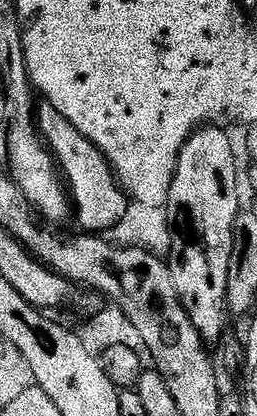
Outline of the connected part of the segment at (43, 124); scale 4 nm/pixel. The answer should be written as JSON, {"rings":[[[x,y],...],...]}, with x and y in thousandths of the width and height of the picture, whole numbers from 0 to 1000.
{"rings":[[[163,245],[140,260],[140,298],[163,334],[175,337],[175,351],[206,365],[206,380],[222,385],[222,397],[237,404],[241,423],[276,471],[280,495],[292,500],[292,526],[300,517],[304,531],[331,543],[319,548],[335,558],[420,560],[494,512],[510,490],[498,466],[479,457],[451,416],[440,411],[440,399],[416,389],[409,370],[350,334],[323,329],[307,320],[307,310],[292,310],[292,300],[276,300],[276,291],[261,291],[261,281],[245,281],[245,272],[218,267],[195,248]]]}

